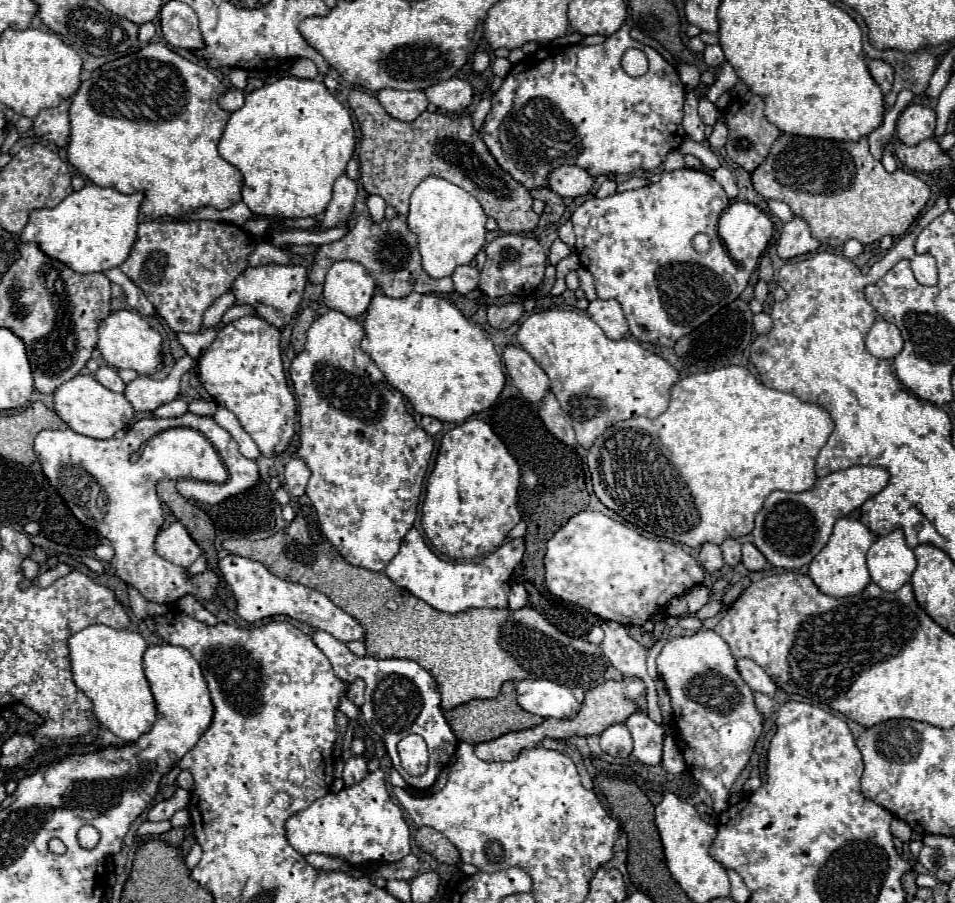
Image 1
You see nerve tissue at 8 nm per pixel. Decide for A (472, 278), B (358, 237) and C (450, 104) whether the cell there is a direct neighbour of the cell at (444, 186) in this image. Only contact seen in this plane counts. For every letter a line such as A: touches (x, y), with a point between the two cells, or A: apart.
A: touches (460, 265)
B: touches (420, 253)
C: apart

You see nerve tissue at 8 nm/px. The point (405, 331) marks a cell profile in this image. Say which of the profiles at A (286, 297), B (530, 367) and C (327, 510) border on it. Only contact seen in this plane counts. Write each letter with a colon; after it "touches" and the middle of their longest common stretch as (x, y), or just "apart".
A: apart
B: touches (504, 369)
C: touches (379, 368)

